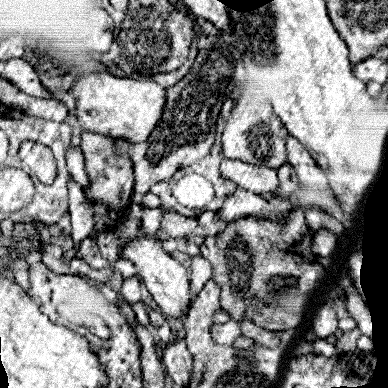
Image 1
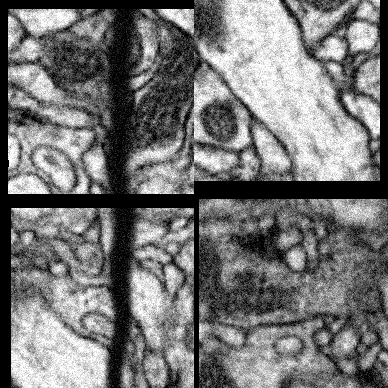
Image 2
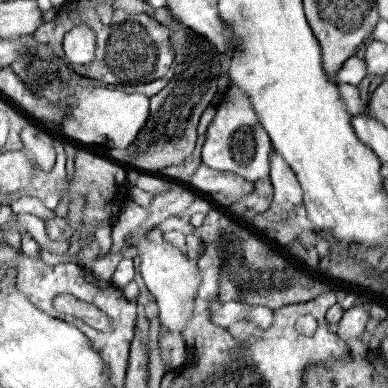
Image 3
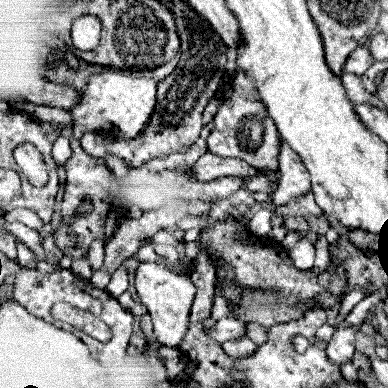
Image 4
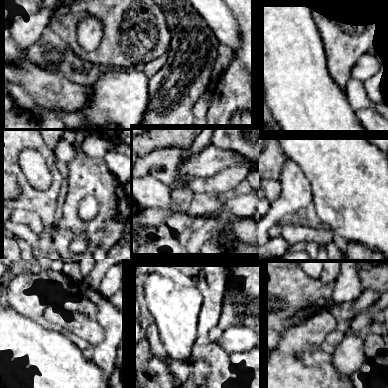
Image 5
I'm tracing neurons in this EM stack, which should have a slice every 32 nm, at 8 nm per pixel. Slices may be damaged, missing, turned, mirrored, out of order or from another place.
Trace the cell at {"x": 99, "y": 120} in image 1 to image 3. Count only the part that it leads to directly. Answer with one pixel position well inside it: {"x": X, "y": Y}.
{"x": 106, "y": 117}

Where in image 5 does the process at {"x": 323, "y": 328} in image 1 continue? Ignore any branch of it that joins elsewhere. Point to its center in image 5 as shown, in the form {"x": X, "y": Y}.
{"x": 349, "y": 356}

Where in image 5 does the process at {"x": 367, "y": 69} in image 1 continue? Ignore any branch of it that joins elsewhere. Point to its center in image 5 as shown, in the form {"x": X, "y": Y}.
{"x": 368, "y": 66}

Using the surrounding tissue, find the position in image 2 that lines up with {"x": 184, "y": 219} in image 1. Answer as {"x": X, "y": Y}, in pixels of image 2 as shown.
{"x": 152, "y": 227}

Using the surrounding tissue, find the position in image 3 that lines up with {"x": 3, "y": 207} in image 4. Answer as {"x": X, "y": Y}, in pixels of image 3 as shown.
{"x": 9, "y": 195}

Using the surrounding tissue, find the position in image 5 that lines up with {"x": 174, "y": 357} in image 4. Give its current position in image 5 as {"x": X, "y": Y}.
{"x": 180, "y": 365}

